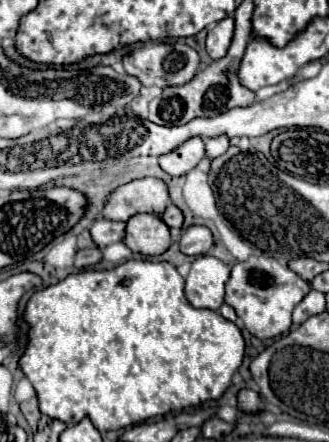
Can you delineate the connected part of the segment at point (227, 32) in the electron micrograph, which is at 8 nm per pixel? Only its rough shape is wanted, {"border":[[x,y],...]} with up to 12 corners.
{"border":[[233,17],[209,27],[207,53],[221,59],[231,45]]}

